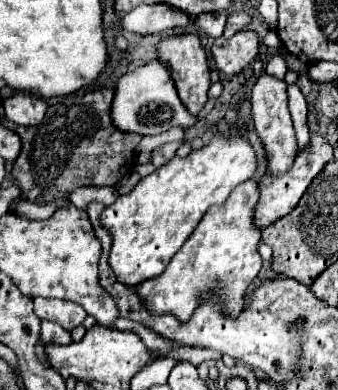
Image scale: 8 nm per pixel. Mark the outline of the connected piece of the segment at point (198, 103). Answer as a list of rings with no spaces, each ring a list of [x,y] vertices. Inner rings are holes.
[[[181,34],[181,36],[171,36],[167,40],[161,40],[157,44],[157,58],[169,70],[169,76],[173,78],[177,94],[179,94],[181,102],[185,104],[185,108],[191,110],[191,114],[199,114],[199,110],[207,102],[207,90],[211,86],[209,62],[207,62],[207,54],[199,42],[199,36],[197,34]]]

